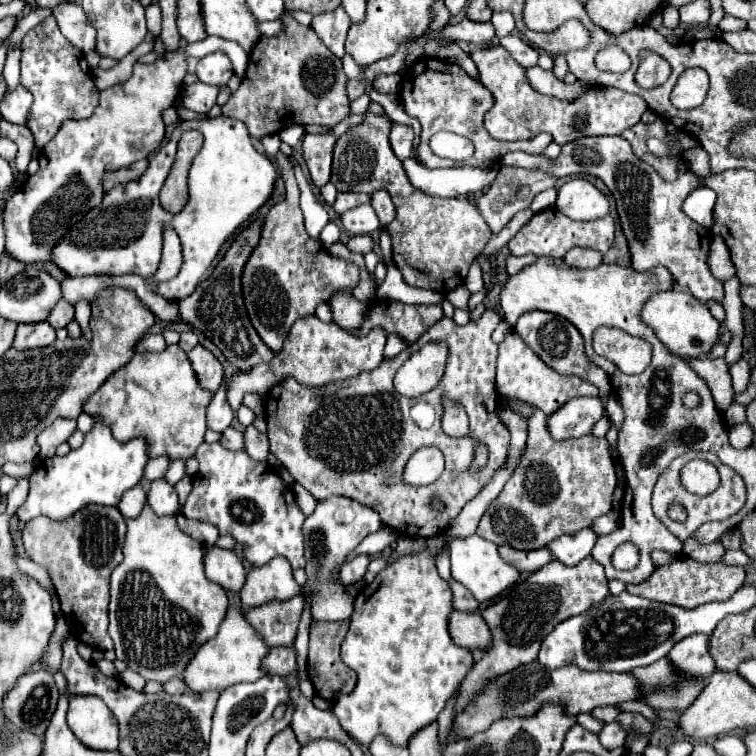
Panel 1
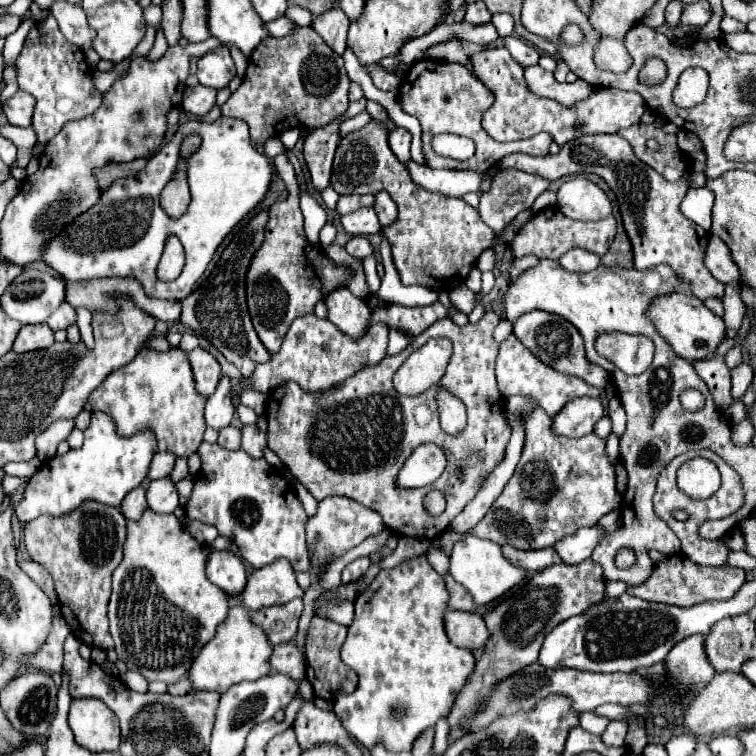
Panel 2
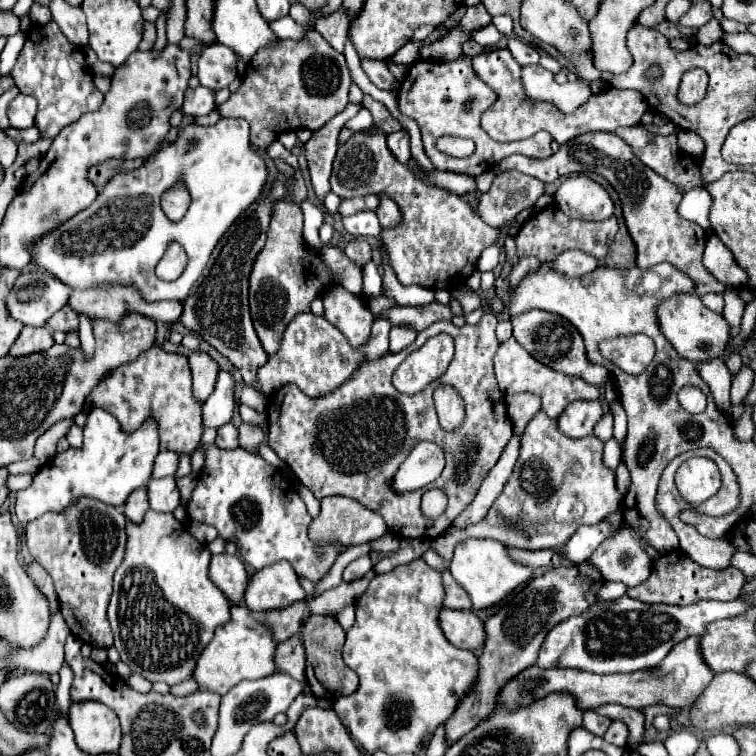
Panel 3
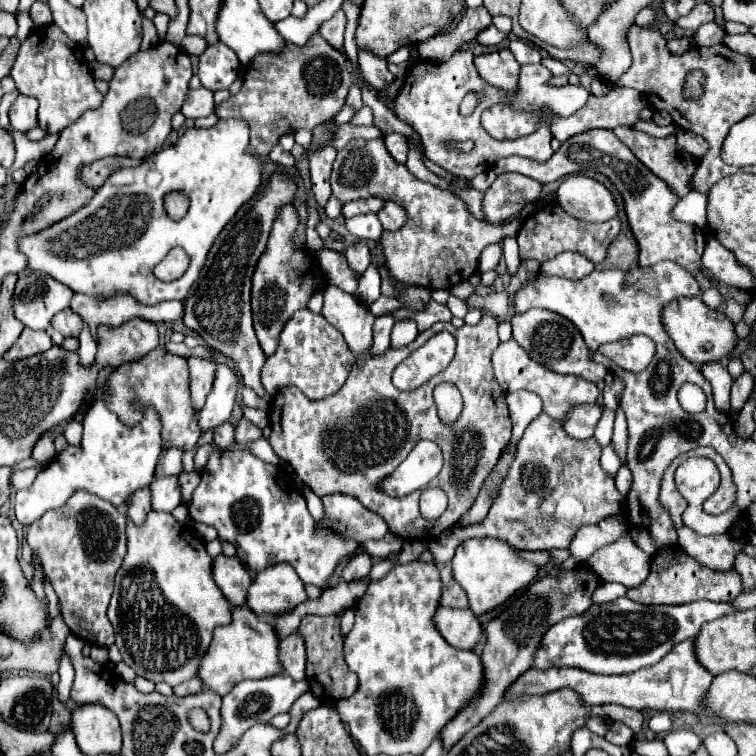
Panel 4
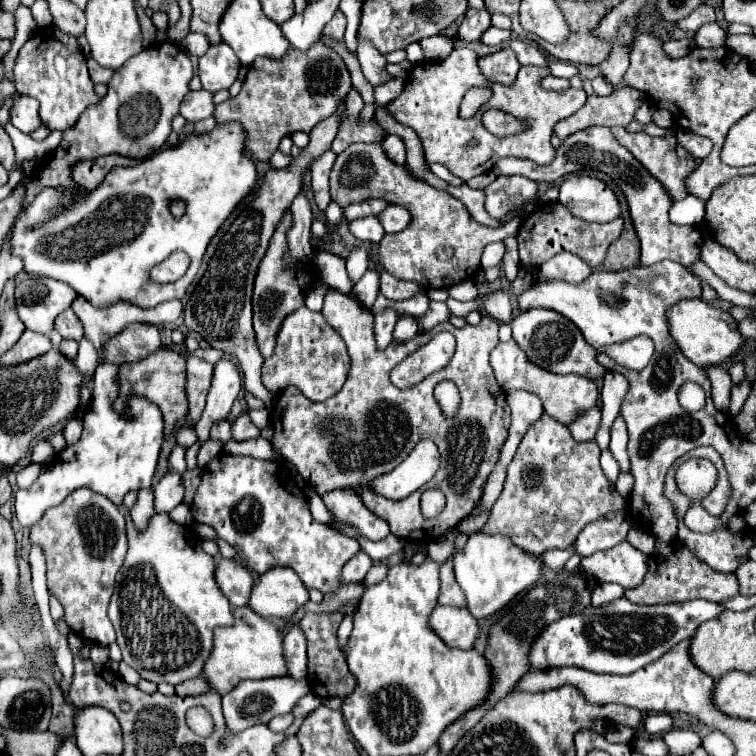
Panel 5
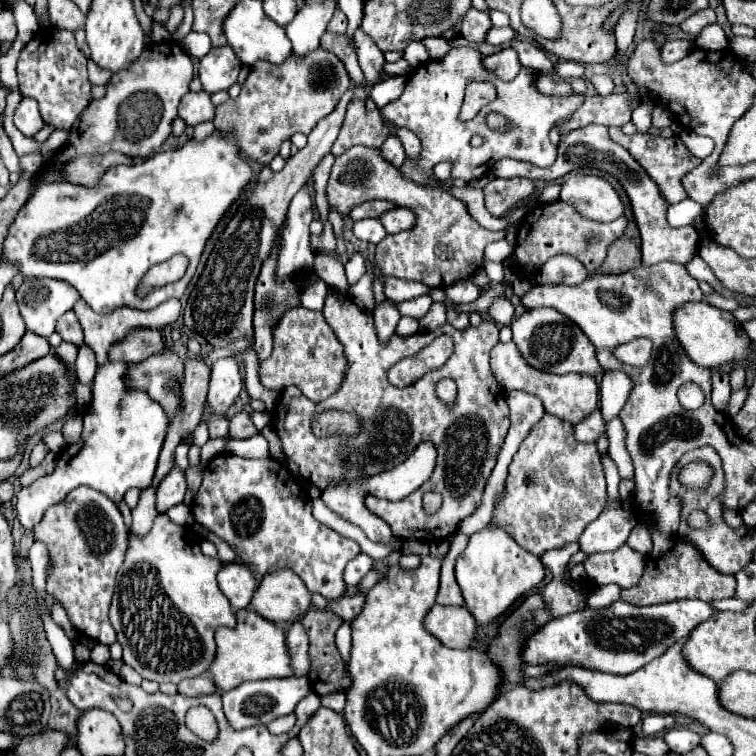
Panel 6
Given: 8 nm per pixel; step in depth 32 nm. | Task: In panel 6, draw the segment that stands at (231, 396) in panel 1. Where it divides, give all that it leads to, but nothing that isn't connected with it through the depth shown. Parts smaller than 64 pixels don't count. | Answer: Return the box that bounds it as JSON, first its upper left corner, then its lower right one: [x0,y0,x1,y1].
[260,300,400,402]

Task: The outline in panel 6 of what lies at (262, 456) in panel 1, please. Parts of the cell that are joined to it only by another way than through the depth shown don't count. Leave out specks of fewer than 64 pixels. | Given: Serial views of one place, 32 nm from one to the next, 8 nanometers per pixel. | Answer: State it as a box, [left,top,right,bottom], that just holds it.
[228,410,258,440]

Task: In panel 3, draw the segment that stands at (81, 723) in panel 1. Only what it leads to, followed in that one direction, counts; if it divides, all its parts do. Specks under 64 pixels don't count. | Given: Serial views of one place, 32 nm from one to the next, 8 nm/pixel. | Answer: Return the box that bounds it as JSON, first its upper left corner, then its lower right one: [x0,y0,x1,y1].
[70,704,120,754]

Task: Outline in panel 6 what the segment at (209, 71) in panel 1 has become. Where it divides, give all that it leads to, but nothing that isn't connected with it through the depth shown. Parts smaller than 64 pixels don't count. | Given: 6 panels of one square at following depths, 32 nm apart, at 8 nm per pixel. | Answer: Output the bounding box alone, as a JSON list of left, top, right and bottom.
[198,46,242,94]

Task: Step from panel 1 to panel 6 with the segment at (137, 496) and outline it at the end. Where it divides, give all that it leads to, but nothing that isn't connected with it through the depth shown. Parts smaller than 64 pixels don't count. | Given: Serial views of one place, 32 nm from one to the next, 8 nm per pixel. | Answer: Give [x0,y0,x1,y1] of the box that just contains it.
[130,488,158,538]

